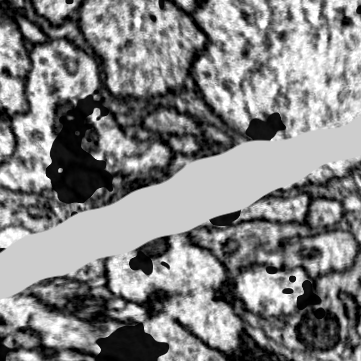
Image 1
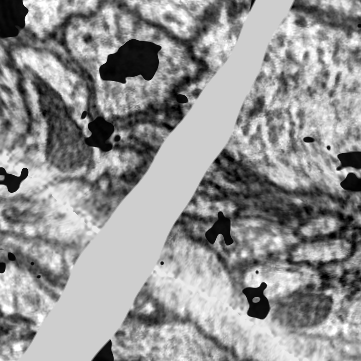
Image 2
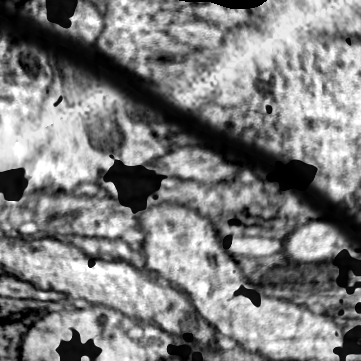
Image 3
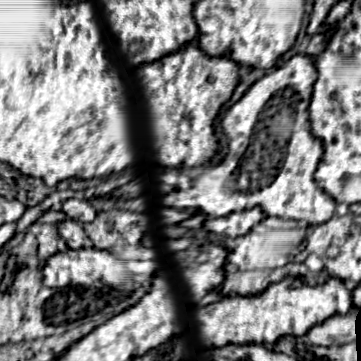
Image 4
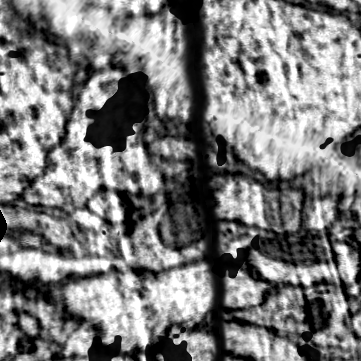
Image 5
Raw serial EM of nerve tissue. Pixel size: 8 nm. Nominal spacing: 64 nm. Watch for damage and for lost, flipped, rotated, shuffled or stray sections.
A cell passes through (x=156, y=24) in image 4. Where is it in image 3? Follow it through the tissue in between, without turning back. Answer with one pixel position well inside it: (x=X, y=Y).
(x=162, y=22)

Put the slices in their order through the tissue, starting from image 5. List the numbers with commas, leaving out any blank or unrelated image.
5, 1, 2, 4, 3

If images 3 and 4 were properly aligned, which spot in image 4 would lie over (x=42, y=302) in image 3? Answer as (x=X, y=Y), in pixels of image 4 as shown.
(x=300, y=347)

